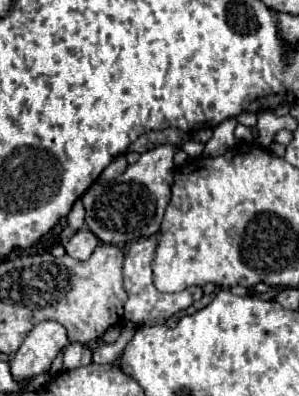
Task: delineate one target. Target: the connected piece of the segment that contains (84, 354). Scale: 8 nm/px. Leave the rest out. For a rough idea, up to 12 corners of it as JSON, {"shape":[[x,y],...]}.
{"shape":[[71,343],[63,357],[65,369],[91,363],[91,351],[83,343]]}

